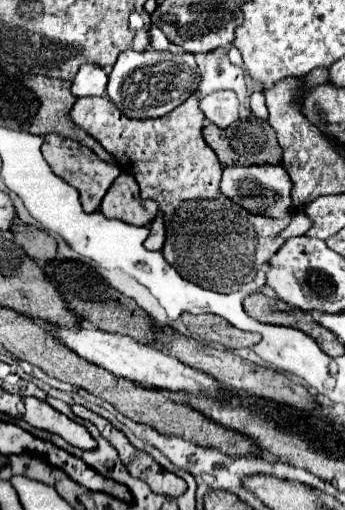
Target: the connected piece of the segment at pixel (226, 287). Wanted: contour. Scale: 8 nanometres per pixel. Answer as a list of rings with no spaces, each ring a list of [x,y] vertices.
[[[106,95],[92,99],[84,97],[74,103],[70,117],[78,127],[88,131],[96,141],[100,141],[100,145],[108,153],[118,159],[122,171],[128,171],[136,177],[142,199],[154,199],[158,203],[166,223],[166,243],[162,249],[164,259],[190,283],[196,283],[216,293],[232,293],[232,285],[250,283],[256,277],[256,271],[264,263],[268,263],[270,257],[284,245],[284,239],[280,239],[280,231],[288,227],[290,217],[272,219],[248,213],[220,193],[218,183],[222,175],[222,165],[202,137],[206,117],[204,113],[200,113],[196,95],[188,97],[188,101],[180,105],[180,109],[174,109],[166,117],[158,119],[130,119],[122,115],[120,109]]]

